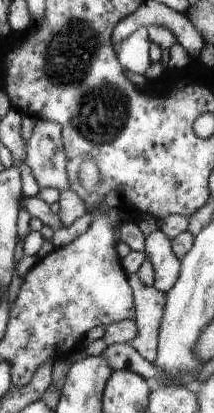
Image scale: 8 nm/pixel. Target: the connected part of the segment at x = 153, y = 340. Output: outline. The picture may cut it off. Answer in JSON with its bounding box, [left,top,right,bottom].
[128,273,166,363]

